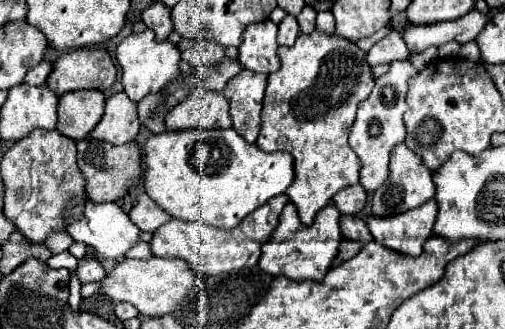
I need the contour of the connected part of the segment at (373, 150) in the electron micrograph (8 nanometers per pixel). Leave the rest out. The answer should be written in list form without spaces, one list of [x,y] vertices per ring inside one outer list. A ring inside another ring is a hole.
[[[393,60],[389,64],[389,72],[379,76],[375,80],[375,86],[367,100],[361,102],[357,110],[357,118],[353,122],[353,128],[349,132],[349,146],[357,152],[361,160],[361,172],[359,172],[359,184],[375,192],[389,176],[389,152],[395,144],[401,144],[405,140],[405,122],[403,114],[407,110],[407,86],[413,76],[417,76],[419,70],[409,60]]]

